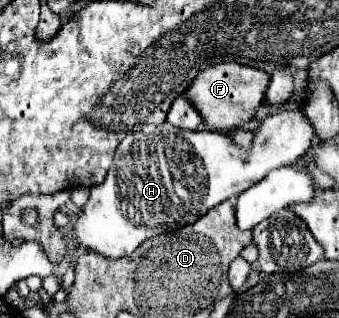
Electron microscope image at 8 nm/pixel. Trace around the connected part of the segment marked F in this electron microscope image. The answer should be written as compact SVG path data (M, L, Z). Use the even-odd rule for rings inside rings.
M235 61L217 63L197 73L185 95L193 101L193 105L203 115L205 123L217 131L233 131L237 127L247 125L265 99L265 87L269 85L269 75L261 69L239 65Z

